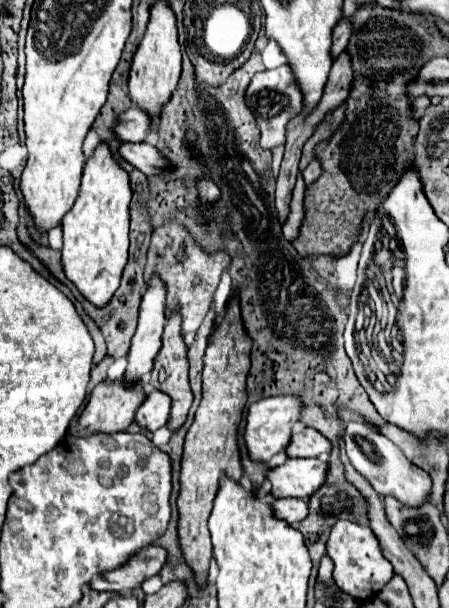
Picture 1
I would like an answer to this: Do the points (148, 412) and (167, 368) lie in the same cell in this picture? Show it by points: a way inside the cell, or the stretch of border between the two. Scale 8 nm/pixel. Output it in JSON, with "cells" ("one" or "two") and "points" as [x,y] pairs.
{"cells":"two","points":[[149,386],[155,387],[157,388],[157,390],[161,390],[161,392],[165,392],[165,394],[168,394],[171,397],[171,415],[168,425]]}

